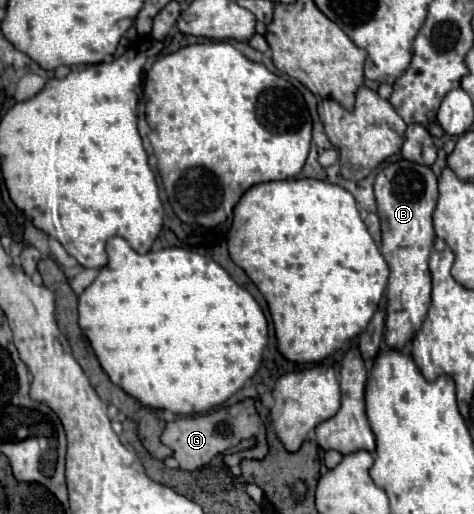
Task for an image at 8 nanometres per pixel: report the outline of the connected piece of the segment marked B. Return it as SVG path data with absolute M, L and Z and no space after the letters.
M397 160L377 174L375 198L383 232L381 252L391 270L387 284L385 338L391 348L403 350L405 342L411 340L421 328L431 302L431 272L427 262L435 238L431 214L437 204L437 176L429 166L411 160Z

